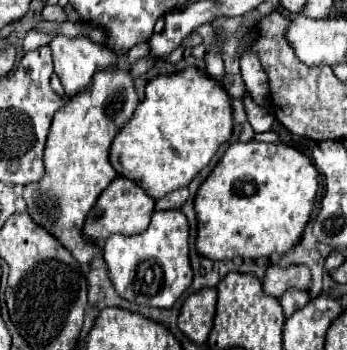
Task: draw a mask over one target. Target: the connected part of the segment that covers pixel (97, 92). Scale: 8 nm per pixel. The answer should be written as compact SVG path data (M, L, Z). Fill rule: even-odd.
M120 68L96 72L92 82L78 92L78 96L68 98L56 112L44 148L46 174L42 180L24 186L24 200L32 220L60 240L82 268L88 268L90 260L100 256L98 244L82 236L82 226L102 190L116 178L116 170L108 160L108 148L138 104L140 98L134 90L134 82L130 76L120 74Z

